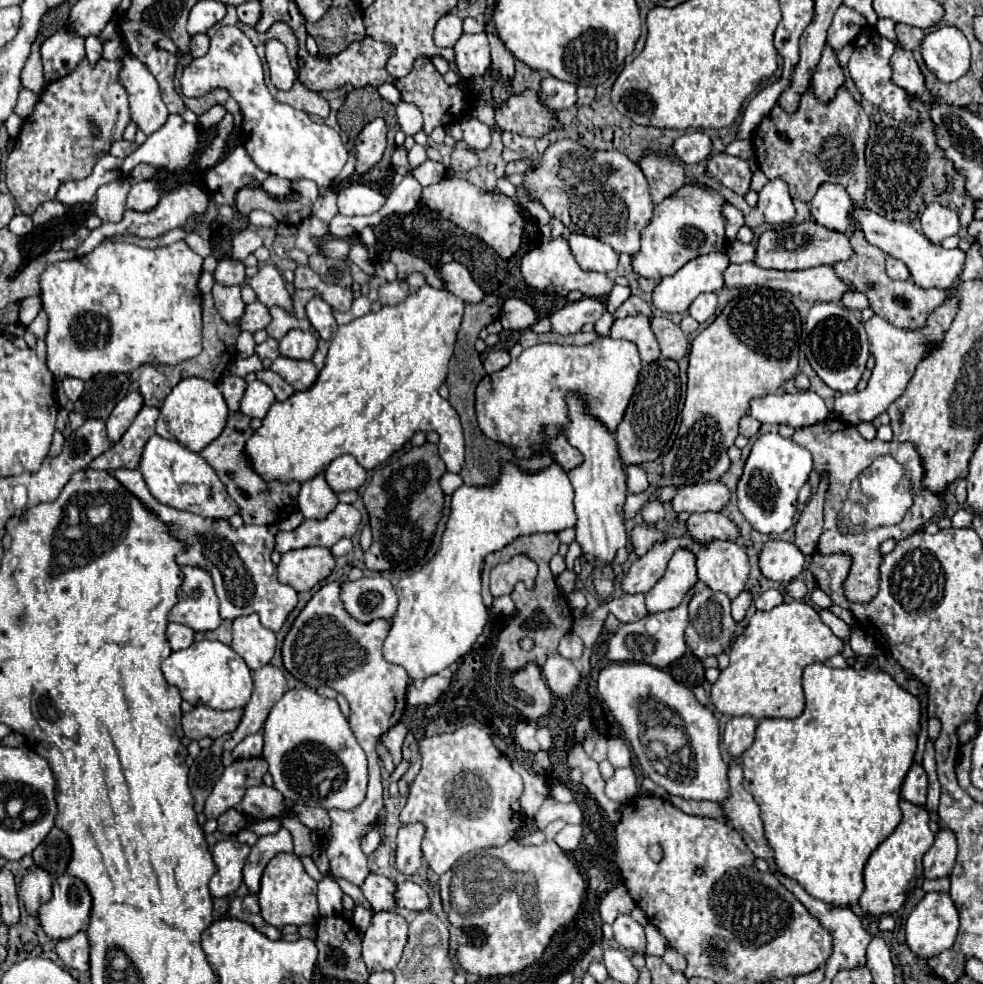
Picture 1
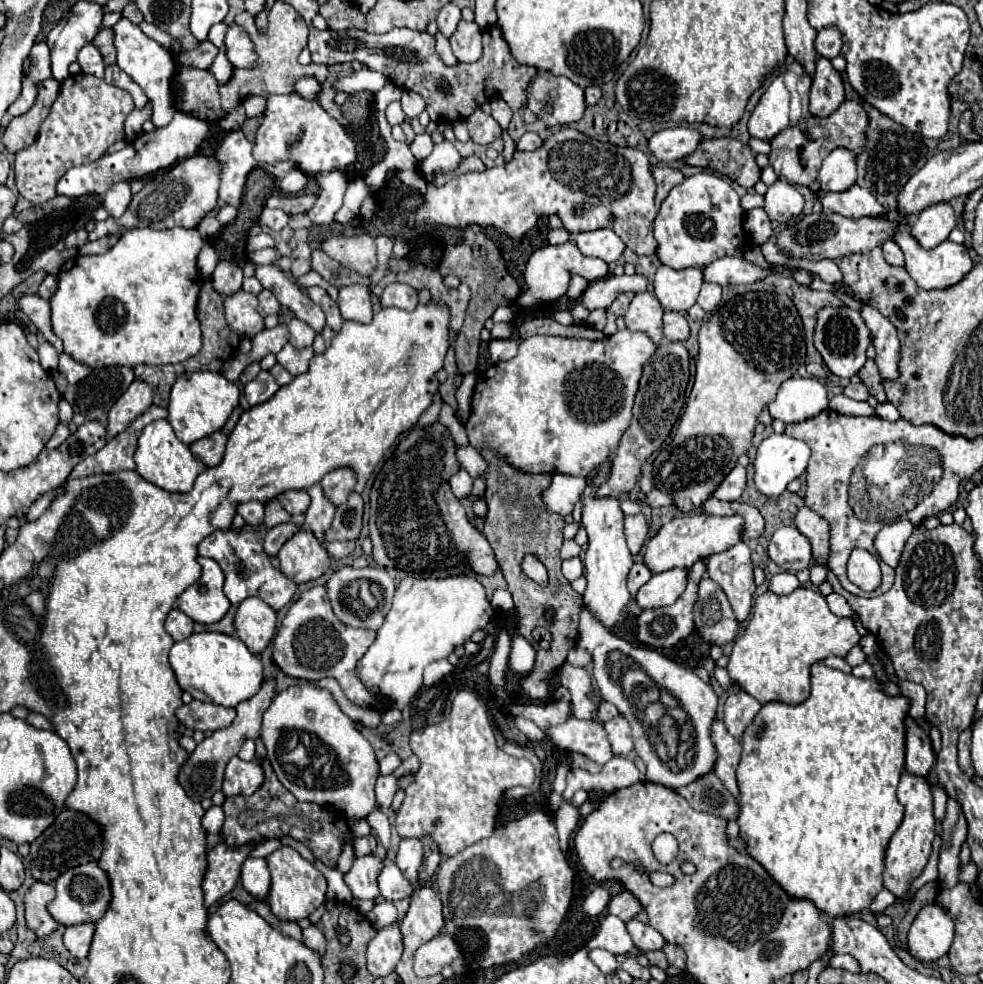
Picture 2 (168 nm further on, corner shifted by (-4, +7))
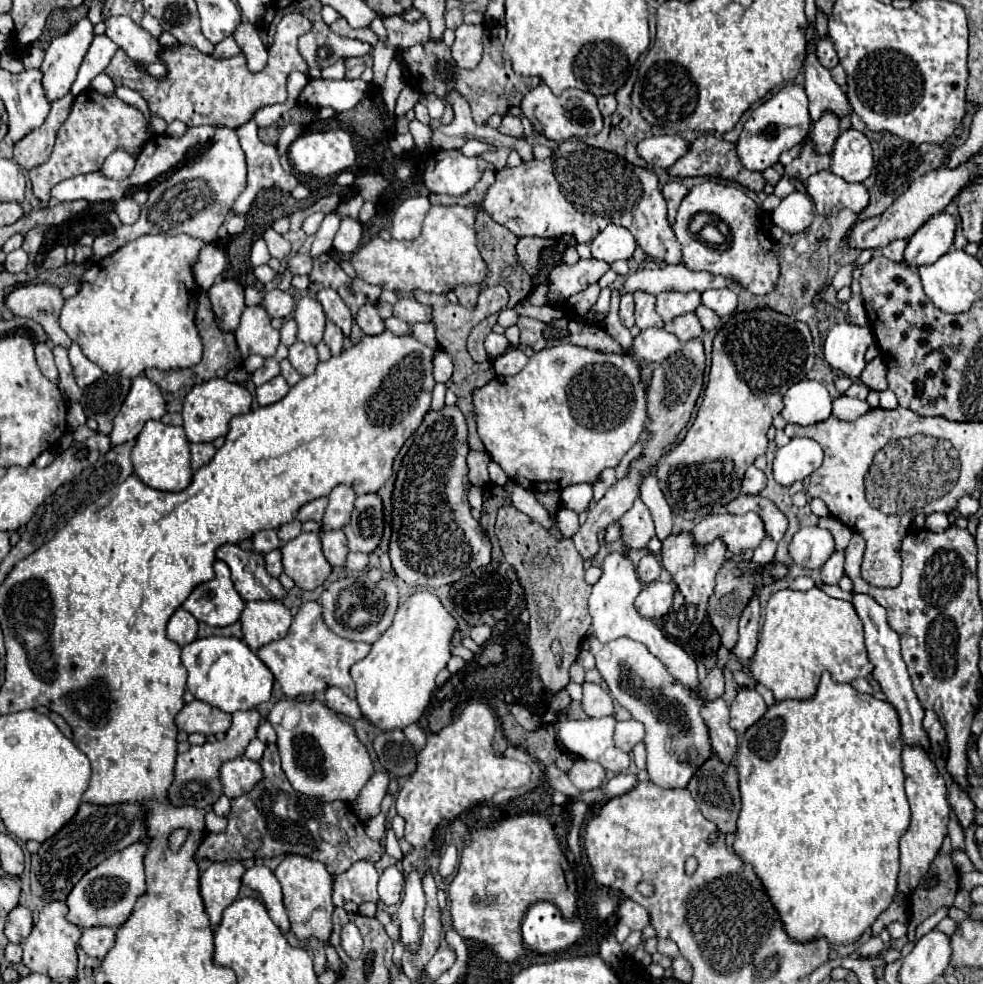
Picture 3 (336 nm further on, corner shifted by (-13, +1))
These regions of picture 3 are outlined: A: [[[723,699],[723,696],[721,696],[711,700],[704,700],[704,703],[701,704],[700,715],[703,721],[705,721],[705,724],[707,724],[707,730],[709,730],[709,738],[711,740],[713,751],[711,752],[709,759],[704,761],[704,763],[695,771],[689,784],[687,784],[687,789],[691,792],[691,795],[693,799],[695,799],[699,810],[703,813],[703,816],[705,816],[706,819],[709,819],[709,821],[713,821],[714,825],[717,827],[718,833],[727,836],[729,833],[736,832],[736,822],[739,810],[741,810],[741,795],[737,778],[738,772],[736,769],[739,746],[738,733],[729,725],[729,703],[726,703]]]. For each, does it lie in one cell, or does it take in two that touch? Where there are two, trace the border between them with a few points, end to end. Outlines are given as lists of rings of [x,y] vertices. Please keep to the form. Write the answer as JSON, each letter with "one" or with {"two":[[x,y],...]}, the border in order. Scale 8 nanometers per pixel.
{"A":{"two":[[713,751],[724,762],[735,765]]}}

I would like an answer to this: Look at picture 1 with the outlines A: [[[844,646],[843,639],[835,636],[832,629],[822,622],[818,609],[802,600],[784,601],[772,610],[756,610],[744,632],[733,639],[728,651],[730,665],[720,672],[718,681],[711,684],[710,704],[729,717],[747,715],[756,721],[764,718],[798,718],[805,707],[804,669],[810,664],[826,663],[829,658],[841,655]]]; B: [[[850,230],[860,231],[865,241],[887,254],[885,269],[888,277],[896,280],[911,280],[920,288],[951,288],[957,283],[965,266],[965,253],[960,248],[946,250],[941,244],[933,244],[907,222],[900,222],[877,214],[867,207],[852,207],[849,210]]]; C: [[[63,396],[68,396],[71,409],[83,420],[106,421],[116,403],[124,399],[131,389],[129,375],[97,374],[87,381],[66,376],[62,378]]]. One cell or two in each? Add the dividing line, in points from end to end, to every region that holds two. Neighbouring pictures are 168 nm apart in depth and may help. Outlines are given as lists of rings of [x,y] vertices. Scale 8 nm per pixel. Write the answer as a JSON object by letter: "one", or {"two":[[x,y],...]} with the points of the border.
{"A":"one","B":{"two":[[887,256],[891,255],[899,259],[907,268],[911,279]]},"C":{"two":[[85,381],[82,392],[71,404]]}}

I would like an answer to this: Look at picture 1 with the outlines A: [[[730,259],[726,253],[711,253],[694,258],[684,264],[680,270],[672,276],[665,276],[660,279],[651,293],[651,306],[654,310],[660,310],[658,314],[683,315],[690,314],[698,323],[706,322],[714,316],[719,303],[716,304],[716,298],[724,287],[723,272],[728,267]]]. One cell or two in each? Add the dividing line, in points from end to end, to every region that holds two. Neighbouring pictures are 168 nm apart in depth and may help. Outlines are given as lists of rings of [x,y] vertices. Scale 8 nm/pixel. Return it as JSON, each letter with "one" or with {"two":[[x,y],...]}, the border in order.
{"A":{"two":[[718,294],[714,291],[702,292],[689,305],[686,310],[687,312]]}}

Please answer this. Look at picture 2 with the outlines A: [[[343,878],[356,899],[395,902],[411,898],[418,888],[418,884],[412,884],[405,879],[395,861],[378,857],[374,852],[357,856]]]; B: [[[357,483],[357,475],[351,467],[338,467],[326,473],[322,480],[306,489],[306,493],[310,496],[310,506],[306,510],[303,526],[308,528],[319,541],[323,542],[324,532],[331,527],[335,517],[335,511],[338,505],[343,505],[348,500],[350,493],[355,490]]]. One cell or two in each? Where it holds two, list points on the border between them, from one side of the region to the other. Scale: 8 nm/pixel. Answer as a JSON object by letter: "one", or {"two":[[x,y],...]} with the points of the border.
{"A":{"two":[[384,858],[382,861],[383,866],[376,879],[380,898]]},"B":{"two":[[320,482],[319,484],[323,492],[336,506]]}}

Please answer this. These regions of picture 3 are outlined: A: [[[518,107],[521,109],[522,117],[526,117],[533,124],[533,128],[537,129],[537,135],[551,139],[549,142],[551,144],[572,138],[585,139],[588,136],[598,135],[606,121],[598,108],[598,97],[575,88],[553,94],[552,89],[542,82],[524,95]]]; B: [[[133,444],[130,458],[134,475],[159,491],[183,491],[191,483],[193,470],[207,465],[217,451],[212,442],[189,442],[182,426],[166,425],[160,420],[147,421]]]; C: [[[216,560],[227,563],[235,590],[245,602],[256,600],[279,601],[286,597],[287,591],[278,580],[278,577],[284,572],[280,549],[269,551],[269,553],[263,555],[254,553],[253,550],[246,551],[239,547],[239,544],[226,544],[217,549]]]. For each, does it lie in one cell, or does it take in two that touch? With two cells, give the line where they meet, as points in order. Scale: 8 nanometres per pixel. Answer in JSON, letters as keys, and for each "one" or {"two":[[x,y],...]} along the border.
{"A":"one","B":{"two":[[190,442],[189,463],[192,470]]},"C":{"two":[[264,555],[264,568],[277,578]]}}

